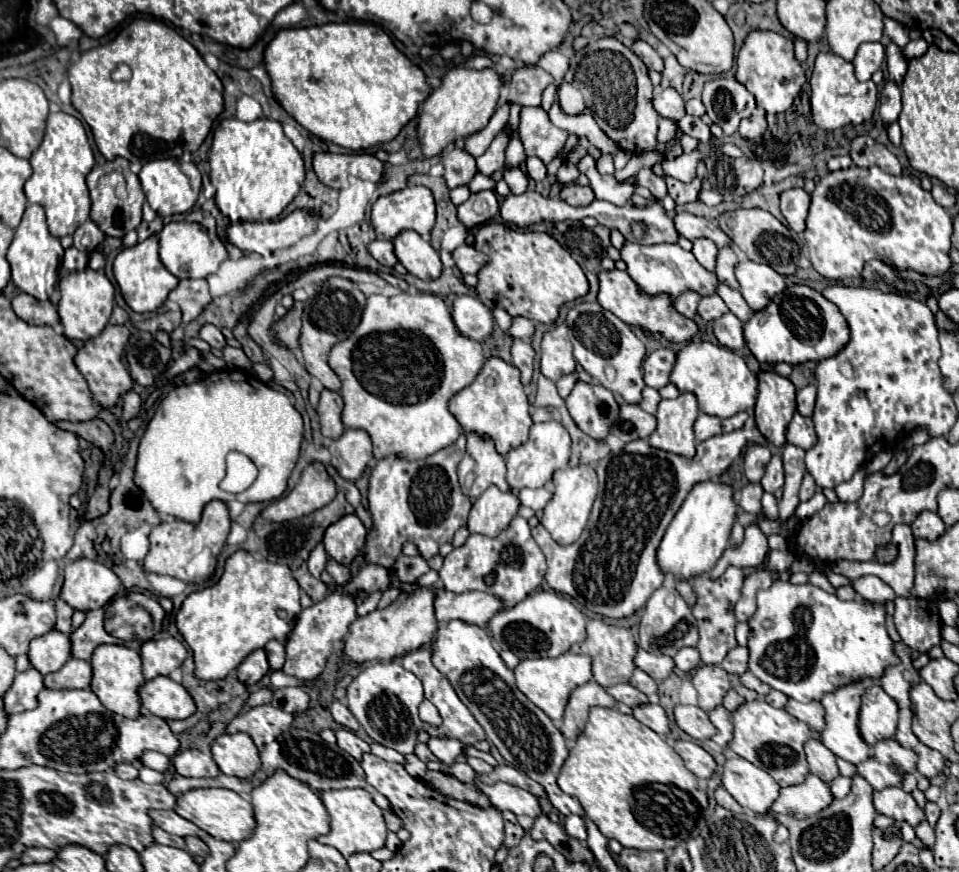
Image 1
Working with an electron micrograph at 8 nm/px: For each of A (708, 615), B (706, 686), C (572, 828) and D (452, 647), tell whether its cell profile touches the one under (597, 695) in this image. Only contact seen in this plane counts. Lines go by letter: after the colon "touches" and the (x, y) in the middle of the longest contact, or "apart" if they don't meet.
A: apart
B: apart
C: apart
D: touches (561, 733)

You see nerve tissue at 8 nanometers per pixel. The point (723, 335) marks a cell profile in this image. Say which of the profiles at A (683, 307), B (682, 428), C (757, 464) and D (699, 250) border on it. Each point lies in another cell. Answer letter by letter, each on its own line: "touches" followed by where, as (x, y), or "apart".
A: apart
B: apart
C: apart
D: apart

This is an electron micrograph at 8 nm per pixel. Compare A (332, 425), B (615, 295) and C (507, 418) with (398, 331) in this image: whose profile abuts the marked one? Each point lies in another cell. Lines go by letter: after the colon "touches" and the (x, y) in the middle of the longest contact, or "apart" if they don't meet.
A: touches (342, 409)
B: apart
C: touches (457, 392)

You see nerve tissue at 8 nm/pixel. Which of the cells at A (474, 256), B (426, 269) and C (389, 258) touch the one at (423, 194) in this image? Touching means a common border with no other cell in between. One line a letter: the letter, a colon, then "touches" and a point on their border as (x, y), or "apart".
A: apart
B: touches (411, 230)
C: touches (384, 238)

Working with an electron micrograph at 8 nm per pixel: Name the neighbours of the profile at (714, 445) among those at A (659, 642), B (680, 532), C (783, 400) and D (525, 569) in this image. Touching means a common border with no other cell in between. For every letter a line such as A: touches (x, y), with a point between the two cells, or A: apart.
A: touches (649, 597)
B: touches (671, 521)
C: touches (761, 434)
D: touches (541, 552)

